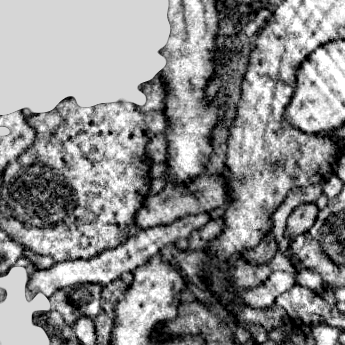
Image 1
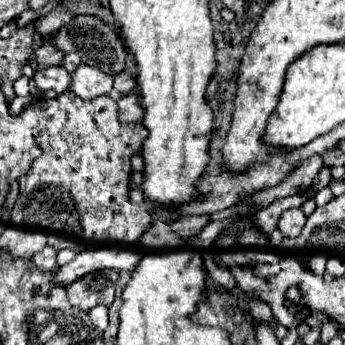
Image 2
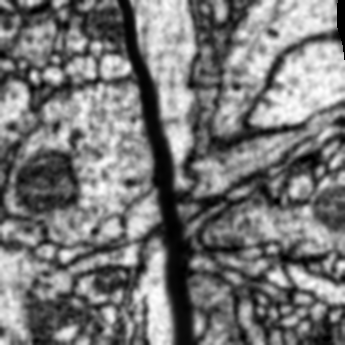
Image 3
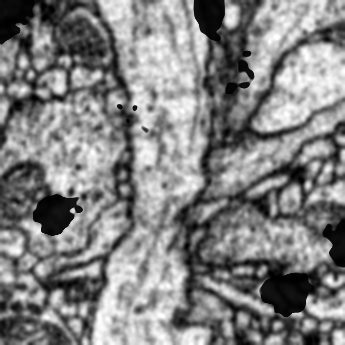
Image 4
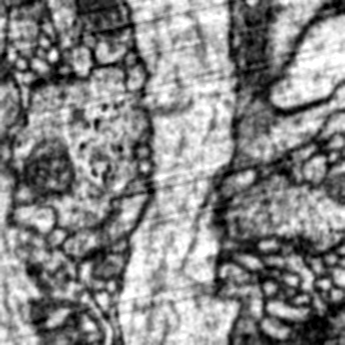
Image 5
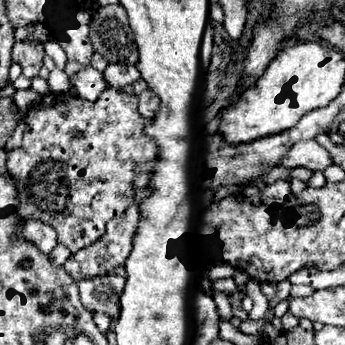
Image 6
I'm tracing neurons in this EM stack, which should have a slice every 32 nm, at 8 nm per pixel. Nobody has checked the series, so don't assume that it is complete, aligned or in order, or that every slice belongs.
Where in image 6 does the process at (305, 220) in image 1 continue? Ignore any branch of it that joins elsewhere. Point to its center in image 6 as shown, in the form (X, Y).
(277, 193)

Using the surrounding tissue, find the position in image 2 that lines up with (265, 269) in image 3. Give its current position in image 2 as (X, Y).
(283, 285)

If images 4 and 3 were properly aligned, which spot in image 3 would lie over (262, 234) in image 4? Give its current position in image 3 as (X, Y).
(271, 218)

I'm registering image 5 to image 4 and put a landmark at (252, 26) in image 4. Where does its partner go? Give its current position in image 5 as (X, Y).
(273, 0)

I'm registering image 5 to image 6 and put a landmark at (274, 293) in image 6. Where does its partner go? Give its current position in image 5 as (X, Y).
(319, 265)

